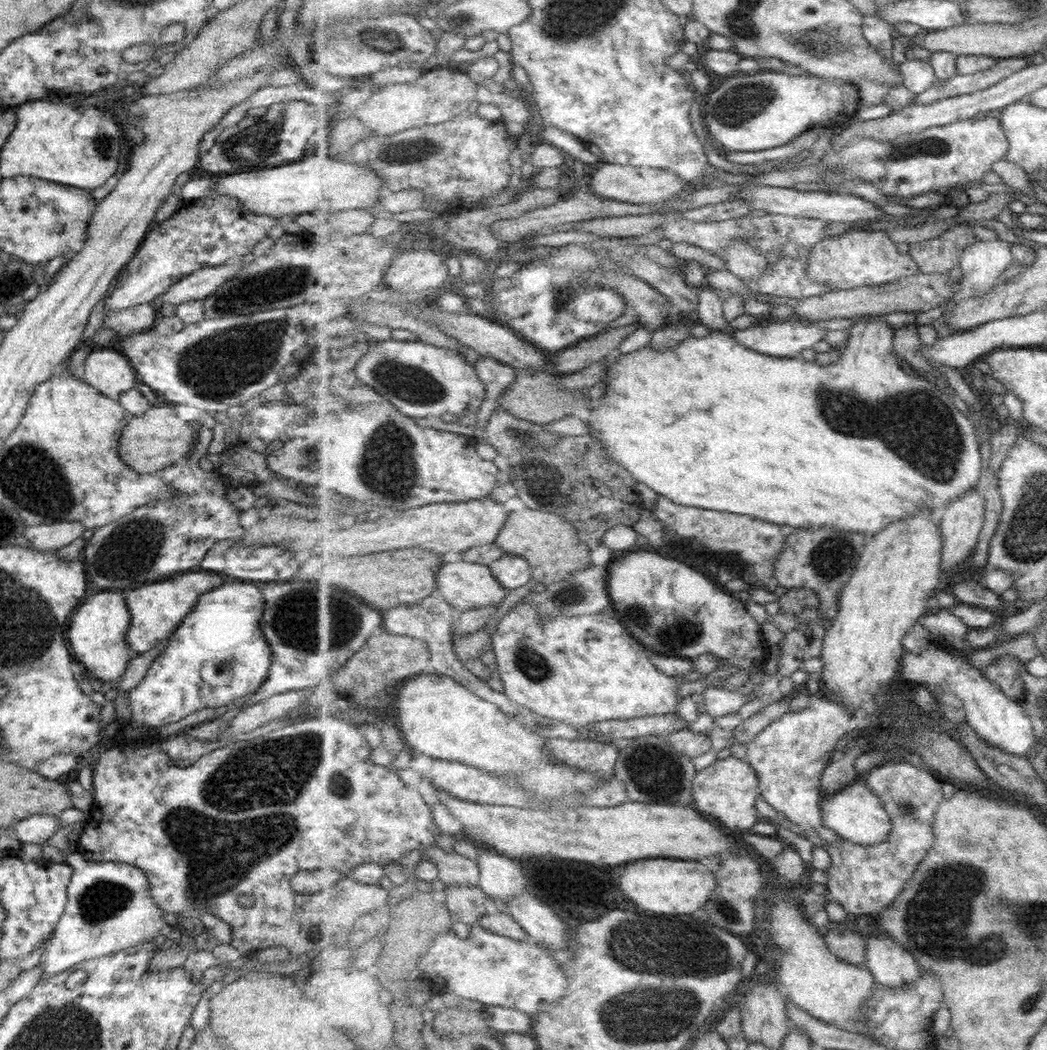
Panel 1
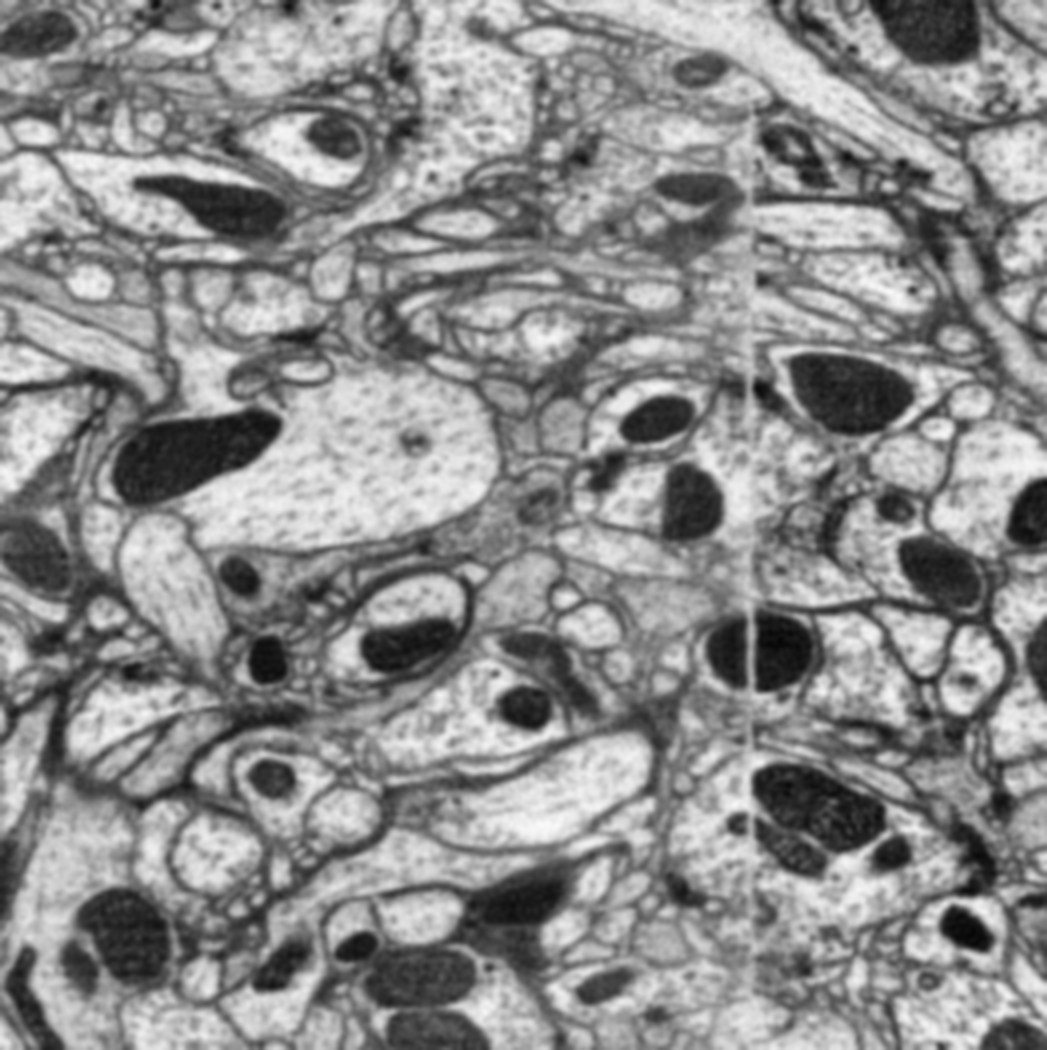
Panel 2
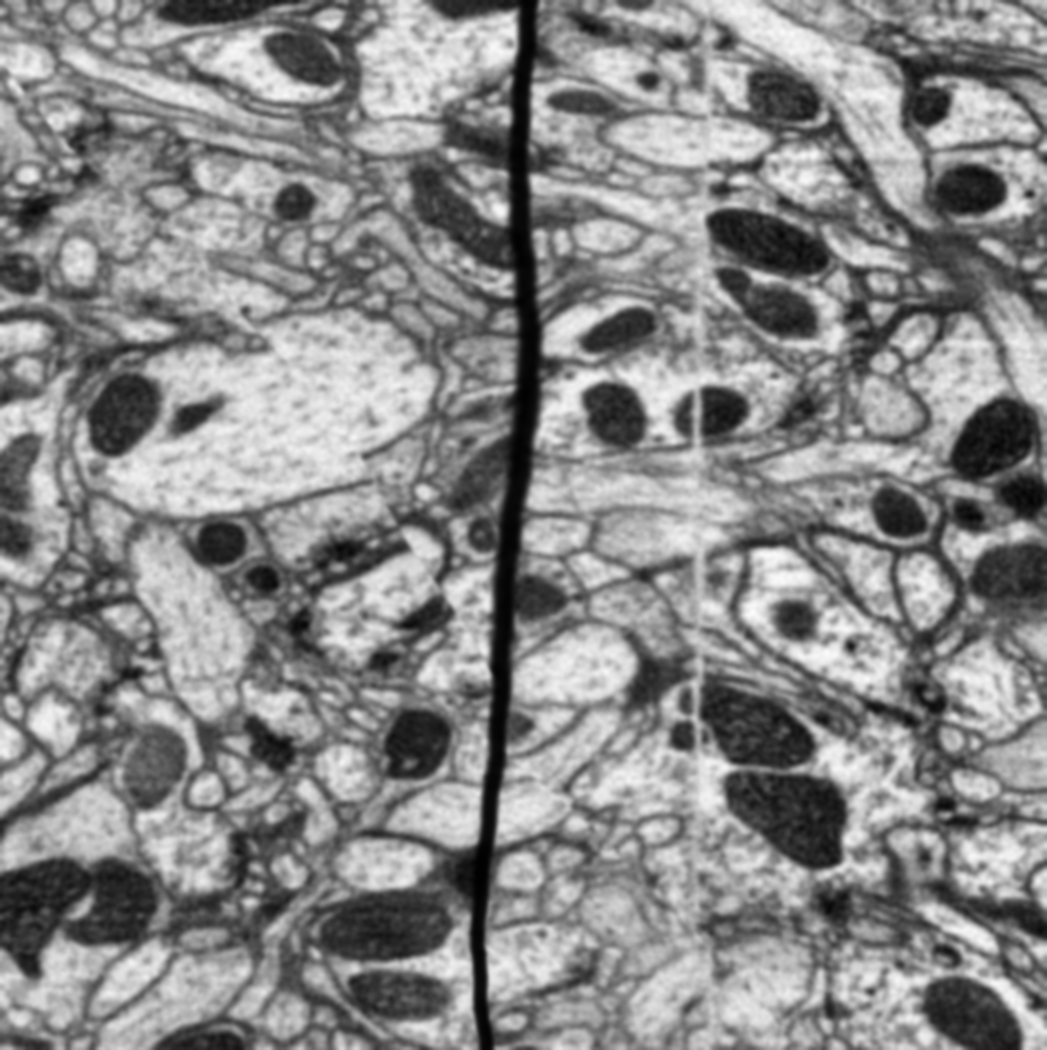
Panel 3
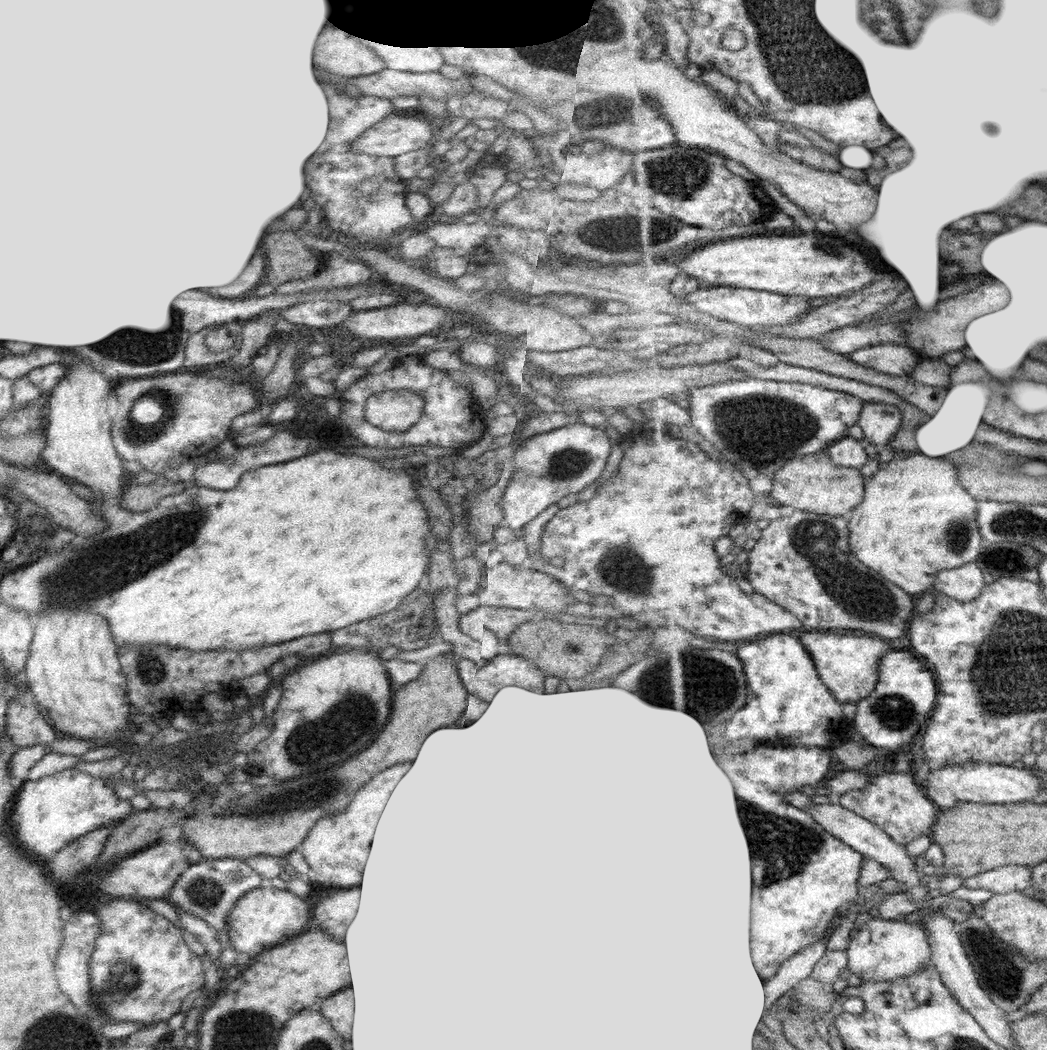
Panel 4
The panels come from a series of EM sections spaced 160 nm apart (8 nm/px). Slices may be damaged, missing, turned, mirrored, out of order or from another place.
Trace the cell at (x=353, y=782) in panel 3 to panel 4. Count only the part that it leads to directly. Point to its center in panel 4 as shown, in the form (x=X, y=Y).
(x=262, y=917)

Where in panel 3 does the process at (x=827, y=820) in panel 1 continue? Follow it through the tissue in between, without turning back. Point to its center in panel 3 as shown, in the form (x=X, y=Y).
(x=207, y=790)

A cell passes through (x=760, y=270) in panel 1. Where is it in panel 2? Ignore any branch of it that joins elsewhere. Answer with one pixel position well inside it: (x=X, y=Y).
(x=330, y=279)

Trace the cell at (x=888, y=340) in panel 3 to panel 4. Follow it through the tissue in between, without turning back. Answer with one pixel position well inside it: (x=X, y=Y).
(x=880, y=422)

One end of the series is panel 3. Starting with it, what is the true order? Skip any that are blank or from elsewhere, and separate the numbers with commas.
3, 1, 2, 4

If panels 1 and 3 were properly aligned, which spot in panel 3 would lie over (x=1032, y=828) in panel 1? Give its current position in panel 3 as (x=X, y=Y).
(x=22, y=802)

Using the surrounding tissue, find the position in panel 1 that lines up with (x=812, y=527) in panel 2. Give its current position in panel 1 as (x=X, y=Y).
(x=261, y=496)

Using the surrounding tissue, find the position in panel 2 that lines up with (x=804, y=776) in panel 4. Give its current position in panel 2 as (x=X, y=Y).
(x=871, y=745)

